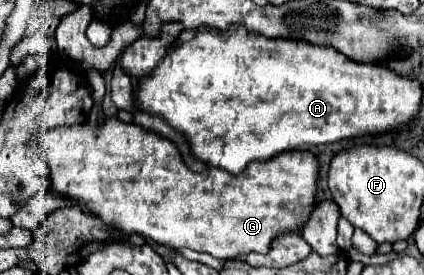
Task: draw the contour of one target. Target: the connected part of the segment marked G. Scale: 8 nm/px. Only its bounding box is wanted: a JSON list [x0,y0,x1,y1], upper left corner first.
[36,117,318,259]

